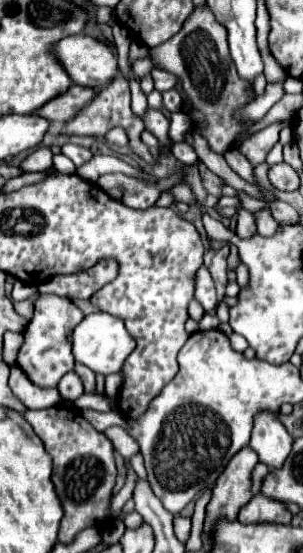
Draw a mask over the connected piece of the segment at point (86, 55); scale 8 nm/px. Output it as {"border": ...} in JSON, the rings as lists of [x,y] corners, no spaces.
{"border":[[[82,33],[58,41],[52,47],[52,53],[56,53],[56,59],[64,65],[64,71],[72,77],[72,83],[84,87],[104,89],[118,73],[112,47]]]}

